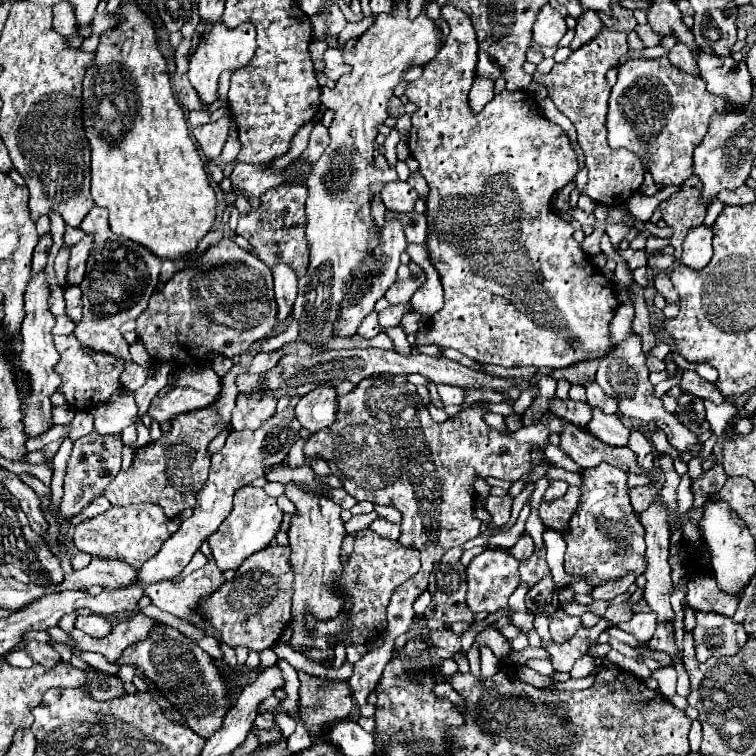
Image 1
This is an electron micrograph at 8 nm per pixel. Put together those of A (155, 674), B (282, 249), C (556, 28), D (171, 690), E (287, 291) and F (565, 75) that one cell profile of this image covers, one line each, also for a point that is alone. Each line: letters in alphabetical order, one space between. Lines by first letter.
A D
B
C
E
F

